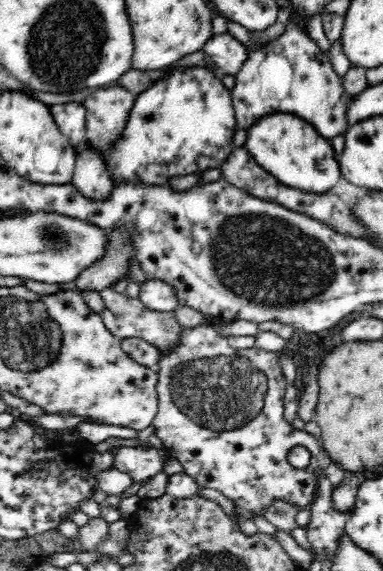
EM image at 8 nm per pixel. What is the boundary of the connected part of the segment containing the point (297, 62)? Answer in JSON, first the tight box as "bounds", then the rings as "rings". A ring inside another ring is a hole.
{"bounds":[231,18,350,140],"rings":[[[294,18],[285,19],[284,22],[287,27],[285,32],[260,48],[254,48],[249,53],[249,58],[243,62],[239,72],[235,74],[231,103],[235,109],[237,126],[247,129],[261,117],[272,113],[287,113],[311,123],[322,137],[331,140],[340,134],[345,135],[350,127],[347,121],[347,106],[349,106],[350,97],[342,86],[342,77],[335,73],[328,55],[309,37],[306,28],[298,26]]]}

